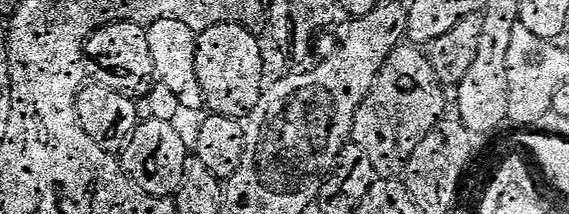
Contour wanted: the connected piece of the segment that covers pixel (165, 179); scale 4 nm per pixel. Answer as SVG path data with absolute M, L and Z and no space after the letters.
M153 117L140 121L131 133L127 145L121 151L123 170L131 182L140 190L154 198L175 196L186 176L189 157L189 142L179 135L175 122L162 122Z

